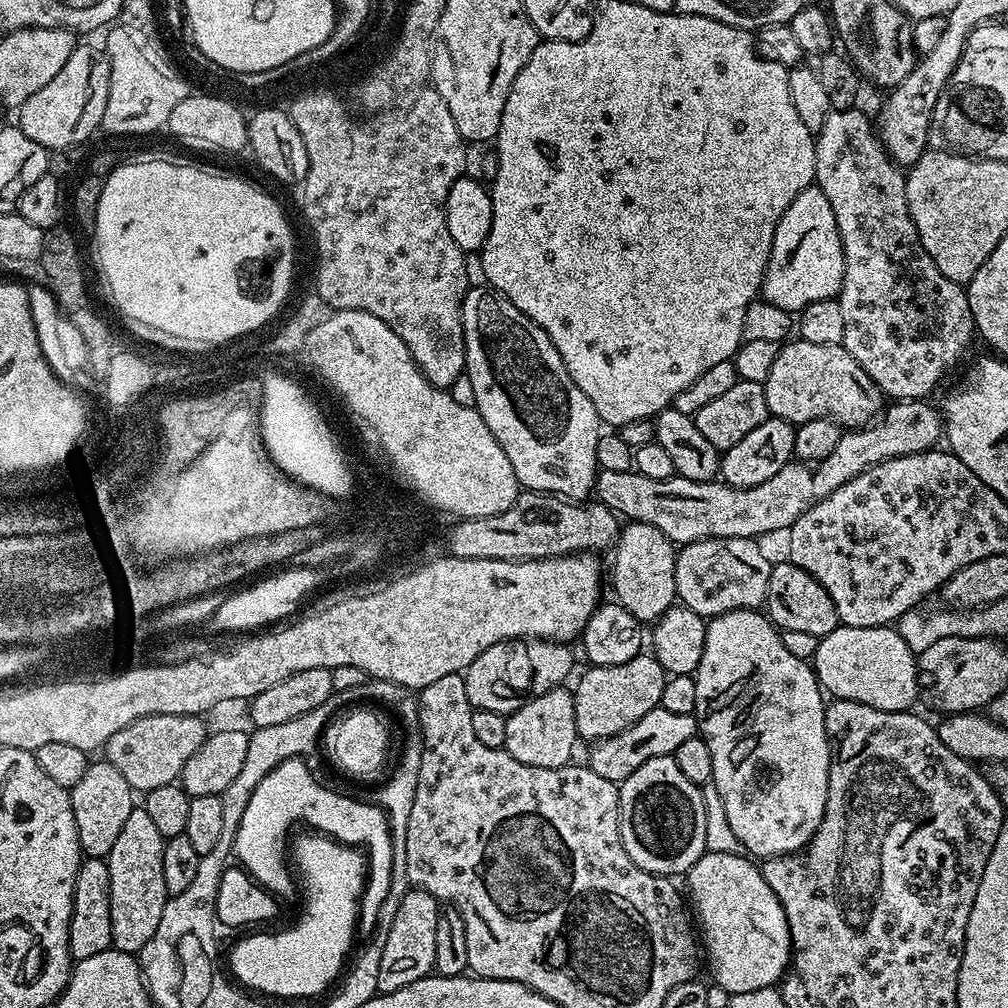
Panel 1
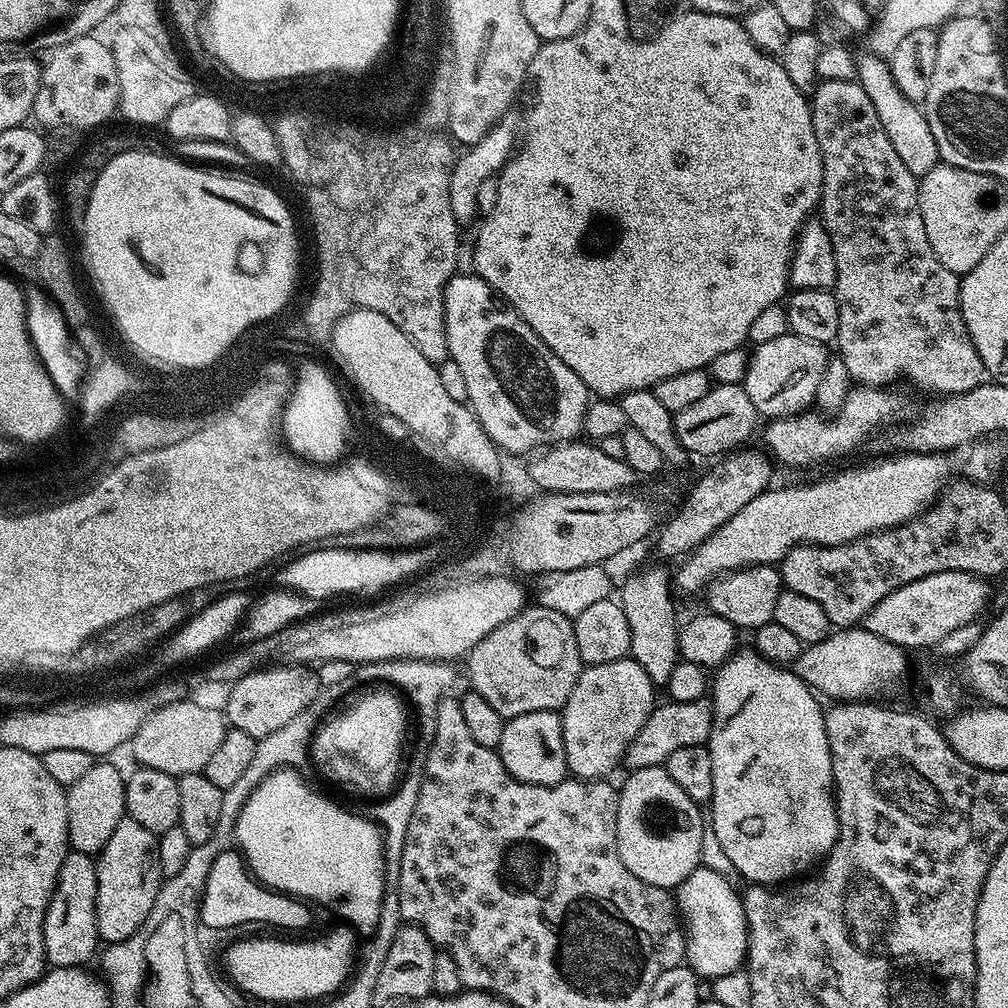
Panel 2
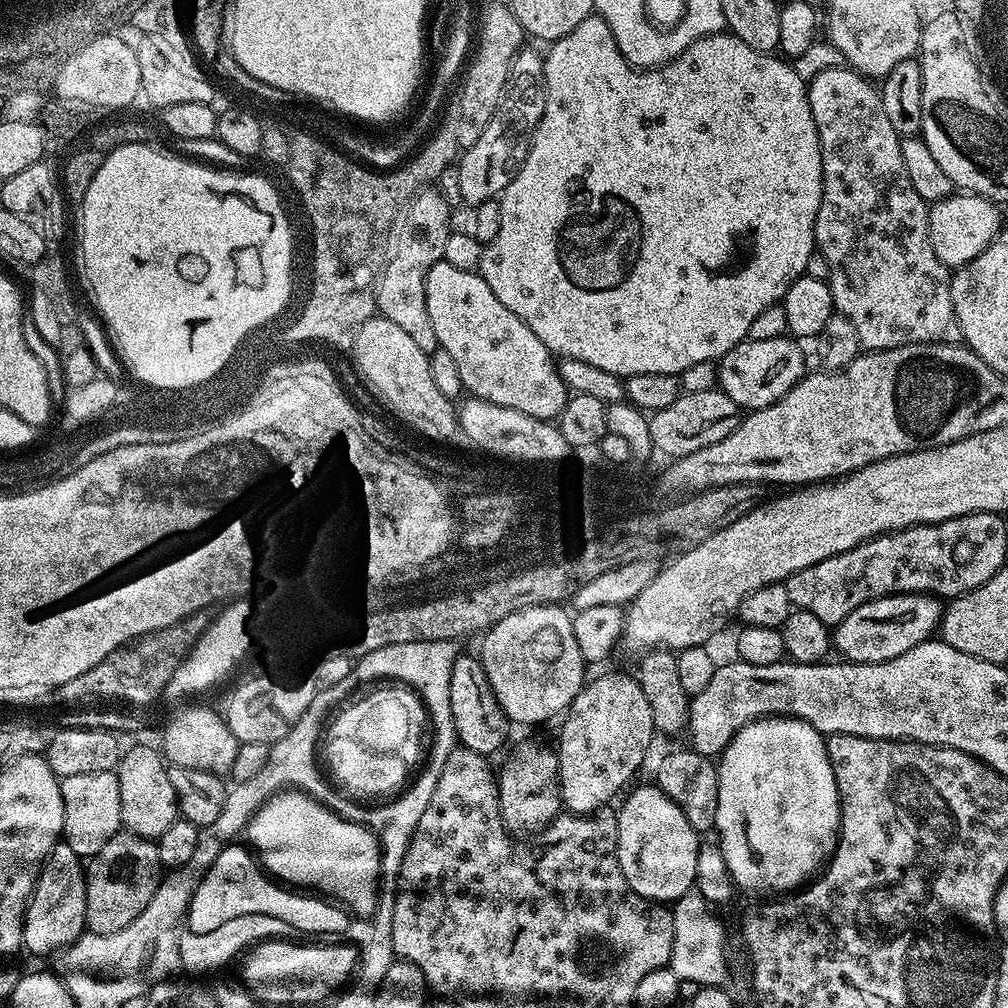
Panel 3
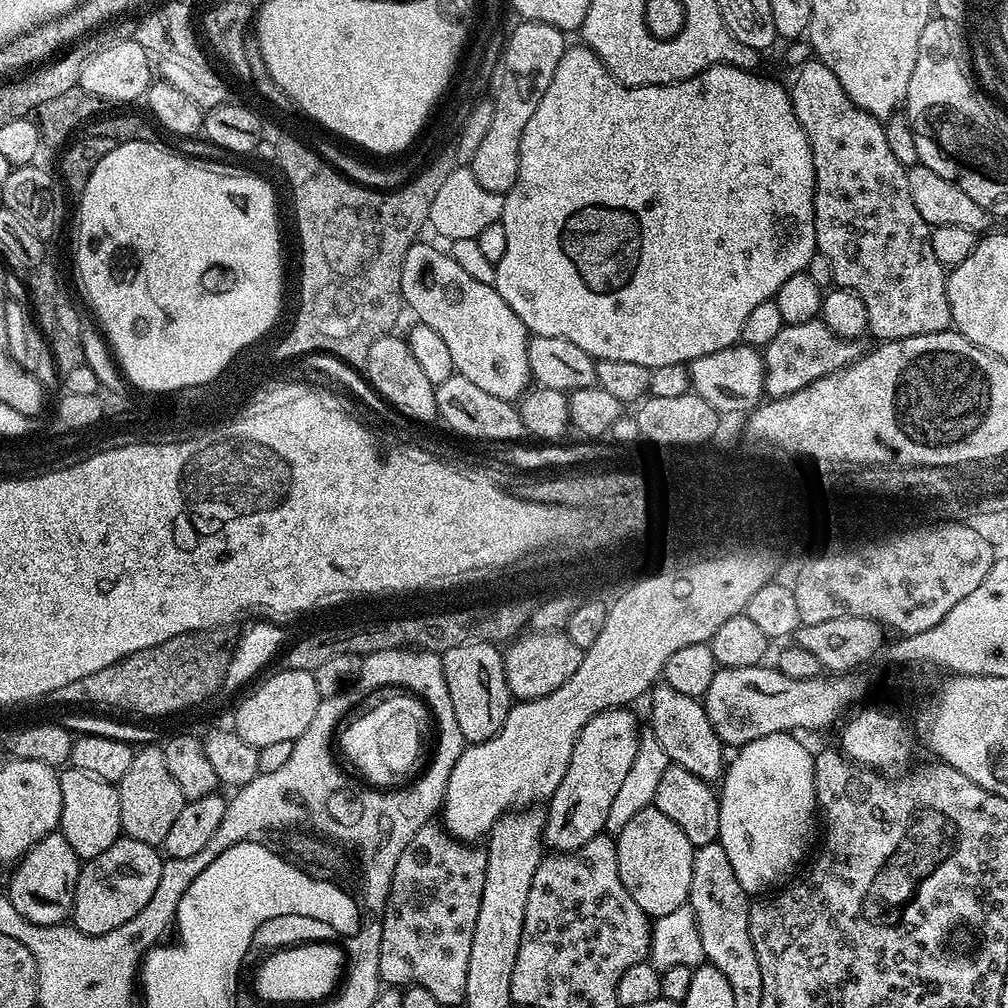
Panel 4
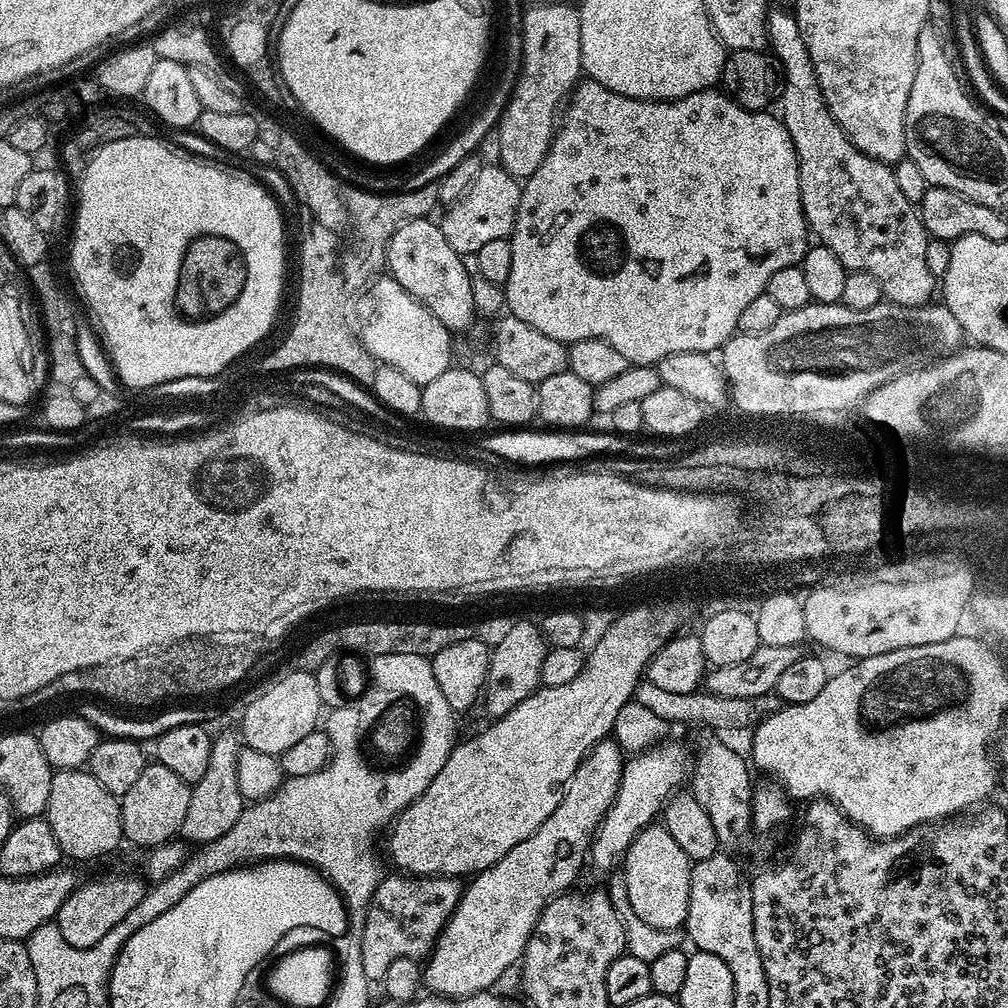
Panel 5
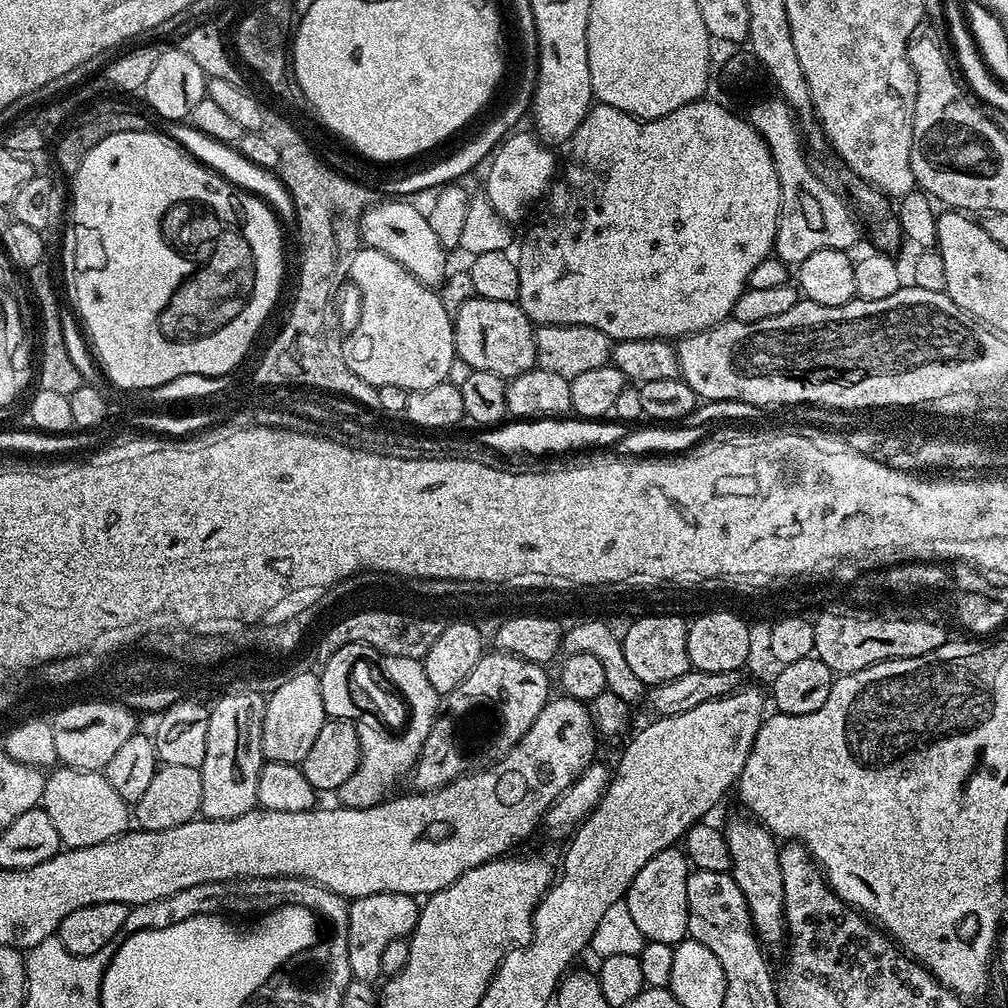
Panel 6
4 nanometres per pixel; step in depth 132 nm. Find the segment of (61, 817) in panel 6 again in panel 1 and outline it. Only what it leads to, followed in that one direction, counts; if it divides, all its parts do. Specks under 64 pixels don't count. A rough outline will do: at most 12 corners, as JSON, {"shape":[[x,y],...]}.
{"shape":[[107,759],[70,790],[85,857],[107,858],[134,806]]}

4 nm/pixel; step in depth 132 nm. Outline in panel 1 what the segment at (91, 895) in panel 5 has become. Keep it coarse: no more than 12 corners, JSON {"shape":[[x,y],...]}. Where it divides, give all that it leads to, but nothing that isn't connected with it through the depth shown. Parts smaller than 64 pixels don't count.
{"shape":[[133,806],[106,858],[112,947],[140,953],[169,894],[165,839]]}

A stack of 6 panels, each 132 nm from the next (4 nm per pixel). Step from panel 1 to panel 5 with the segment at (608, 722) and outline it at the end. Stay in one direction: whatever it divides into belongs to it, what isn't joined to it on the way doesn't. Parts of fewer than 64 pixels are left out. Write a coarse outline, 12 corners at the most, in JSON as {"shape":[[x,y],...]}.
{"shape":[[599,740],[558,810],[467,881],[423,965],[459,998],[515,969],[575,885],[625,753]]}

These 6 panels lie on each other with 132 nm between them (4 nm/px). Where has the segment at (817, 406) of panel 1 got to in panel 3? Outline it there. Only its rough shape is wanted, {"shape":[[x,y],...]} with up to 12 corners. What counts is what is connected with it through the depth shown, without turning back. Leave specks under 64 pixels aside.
{"shape":[[787,335],[743,340],[718,362],[741,410],[765,408],[806,375]]}

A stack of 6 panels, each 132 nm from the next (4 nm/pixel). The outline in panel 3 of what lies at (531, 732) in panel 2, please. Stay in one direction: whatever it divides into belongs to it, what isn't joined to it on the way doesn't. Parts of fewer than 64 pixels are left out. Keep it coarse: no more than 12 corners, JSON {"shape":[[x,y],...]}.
{"shape":[[520,744],[496,789],[509,832],[562,812],[560,759]]}

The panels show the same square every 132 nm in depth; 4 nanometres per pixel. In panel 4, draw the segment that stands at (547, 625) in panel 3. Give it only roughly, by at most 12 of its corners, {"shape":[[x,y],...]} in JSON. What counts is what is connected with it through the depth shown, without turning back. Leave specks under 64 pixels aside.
{"shape":[[529,631],[502,655],[517,701],[562,686],[584,657],[563,631]]}

